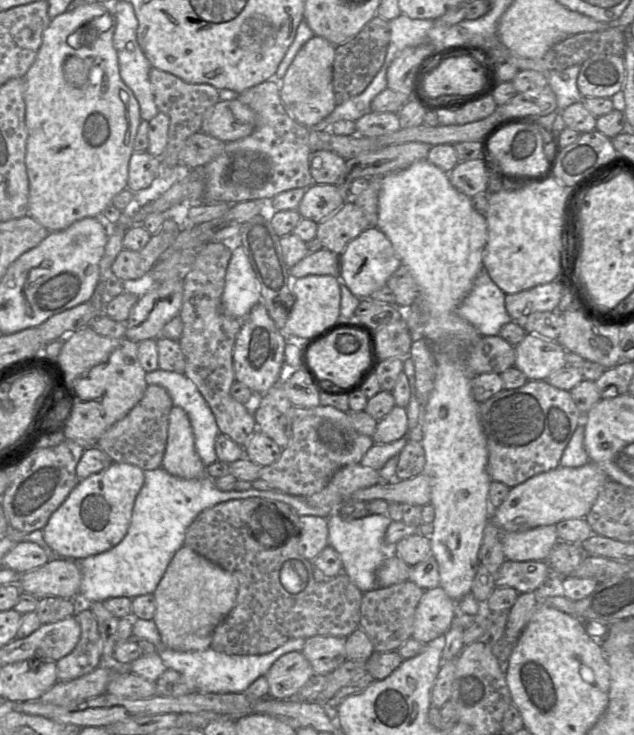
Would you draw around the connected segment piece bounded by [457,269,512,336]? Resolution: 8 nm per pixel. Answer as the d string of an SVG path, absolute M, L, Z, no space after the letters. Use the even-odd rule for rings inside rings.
M482 269L457 312L482 336L498 335L502 326L512 320L505 306L505 296L488 272Z

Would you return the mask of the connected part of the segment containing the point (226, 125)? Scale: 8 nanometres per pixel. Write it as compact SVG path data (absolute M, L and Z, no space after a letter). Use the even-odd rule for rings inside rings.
M238 98L220 99L204 114L200 131L227 143L250 135L255 123L255 113Z

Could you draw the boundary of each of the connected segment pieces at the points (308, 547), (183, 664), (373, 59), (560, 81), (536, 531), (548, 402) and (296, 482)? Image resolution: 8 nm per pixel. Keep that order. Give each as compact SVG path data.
M303 515L299 518L300 537L298 552L311 564L328 545L328 523L325 517Z
M134 618L132 634L153 643L167 669L179 672L190 692L199 693L243 693L257 678L265 675L273 663L282 655L304 648L305 639L291 639L282 646L265 654L228 655L208 648L202 651L175 651L167 648L161 640L153 620Z
M377 14L351 40L336 46L333 62L333 87L336 105L361 94L381 69L390 42L389 21Z
M573 65L563 70L547 73L548 85L556 96L558 111L571 104L582 102L583 97L577 87L577 78L581 65Z
M556 525L539 526L533 529L503 533L502 545L507 560L546 561L559 542Z
M528 380L523 386L515 389L502 389L500 392L496 393L491 398L484 402L479 403L479 420L482 427L483 434L486 439L486 445L488 450L488 464L487 471L492 479L492 481L499 481L510 488L517 486L528 480L529 478L550 470L553 470L560 466L560 459L563 452L568 445L576 427L582 422L582 413L577 408L575 402L572 399L570 391L557 388L552 386L546 380Z
M293 405L290 442L275 462L261 467L259 478L275 491L294 496L310 496L324 489L340 468L360 463L373 445L371 436L363 435L353 427L348 411L329 405L310 408Z

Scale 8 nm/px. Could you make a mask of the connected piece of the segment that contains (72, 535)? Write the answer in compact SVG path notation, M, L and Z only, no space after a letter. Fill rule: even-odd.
M112 462L106 469L79 480L42 529L53 555L67 560L82 560L116 546L128 531L135 499L144 480L141 468L118 462Z

